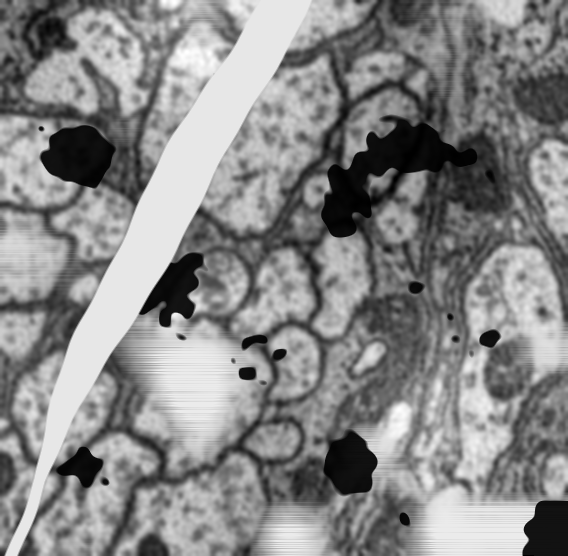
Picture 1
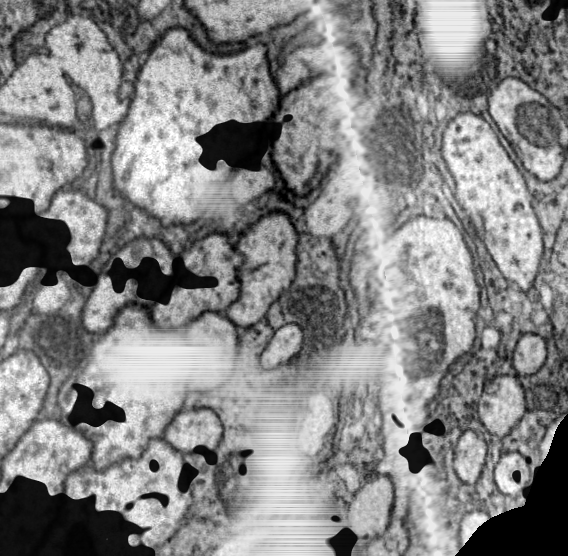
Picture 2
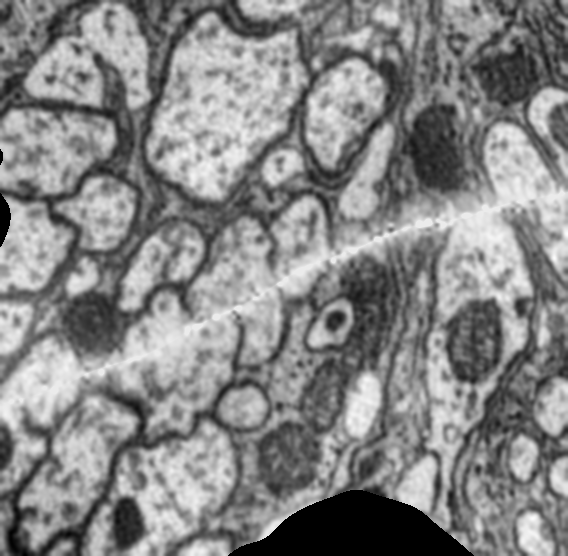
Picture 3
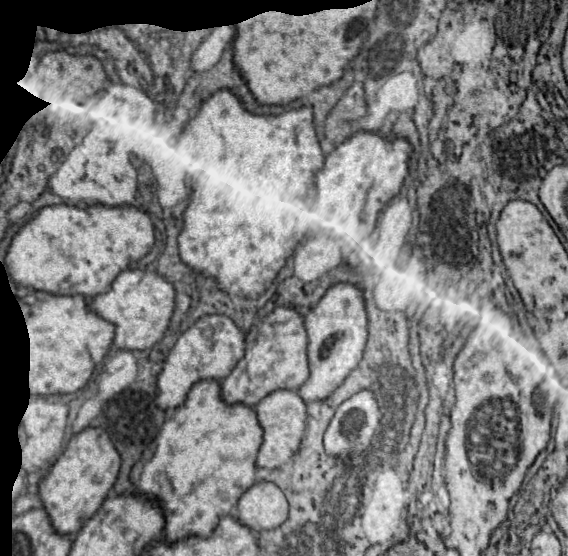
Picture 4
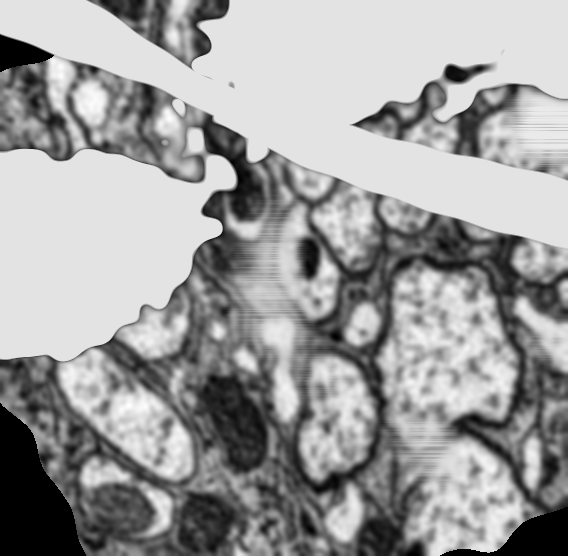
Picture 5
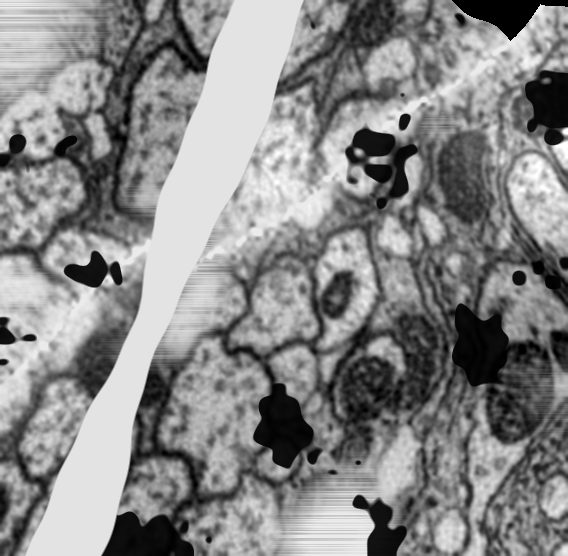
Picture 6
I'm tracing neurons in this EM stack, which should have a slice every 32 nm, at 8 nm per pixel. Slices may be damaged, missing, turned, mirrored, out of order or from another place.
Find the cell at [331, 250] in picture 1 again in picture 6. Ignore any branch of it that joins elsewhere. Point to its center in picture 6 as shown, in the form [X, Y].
[347, 281]

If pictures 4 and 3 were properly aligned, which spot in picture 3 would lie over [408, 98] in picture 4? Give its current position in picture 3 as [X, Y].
[398, 18]

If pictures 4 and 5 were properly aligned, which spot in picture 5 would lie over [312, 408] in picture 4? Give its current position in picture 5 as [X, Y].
[292, 195]

